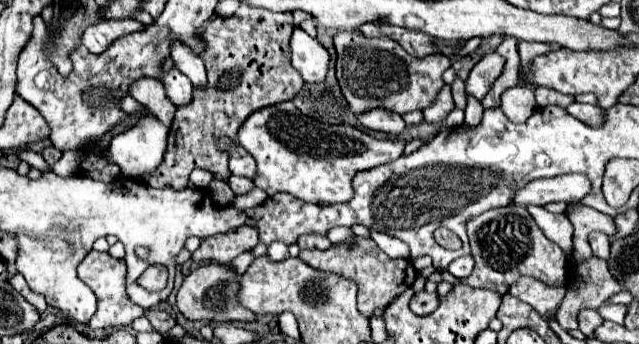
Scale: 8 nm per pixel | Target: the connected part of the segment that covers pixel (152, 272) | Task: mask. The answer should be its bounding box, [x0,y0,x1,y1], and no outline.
[137,265,168,290]

